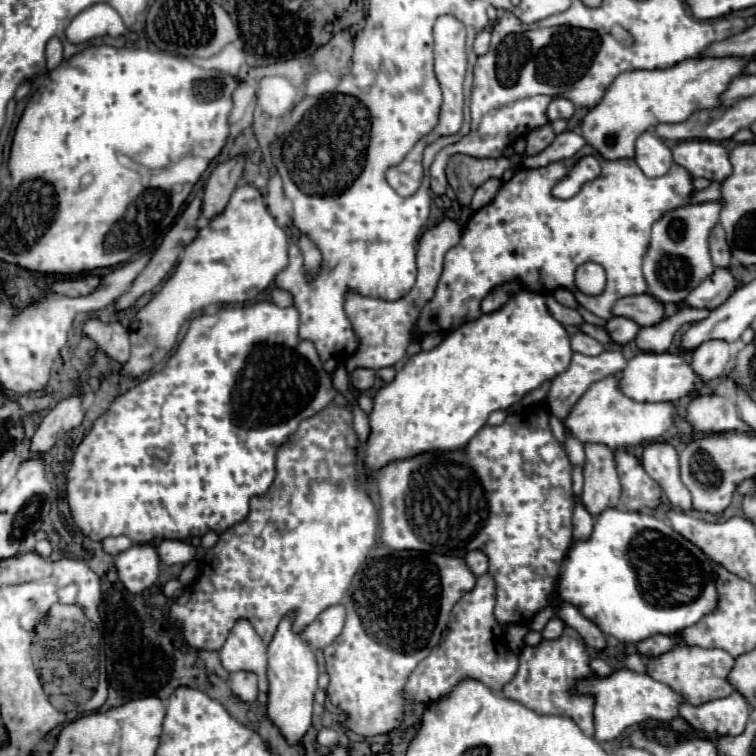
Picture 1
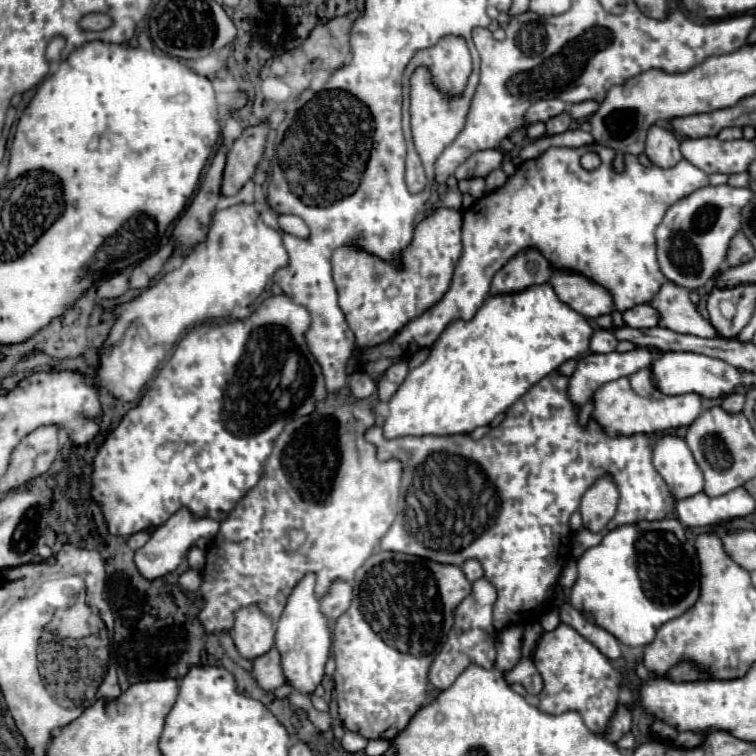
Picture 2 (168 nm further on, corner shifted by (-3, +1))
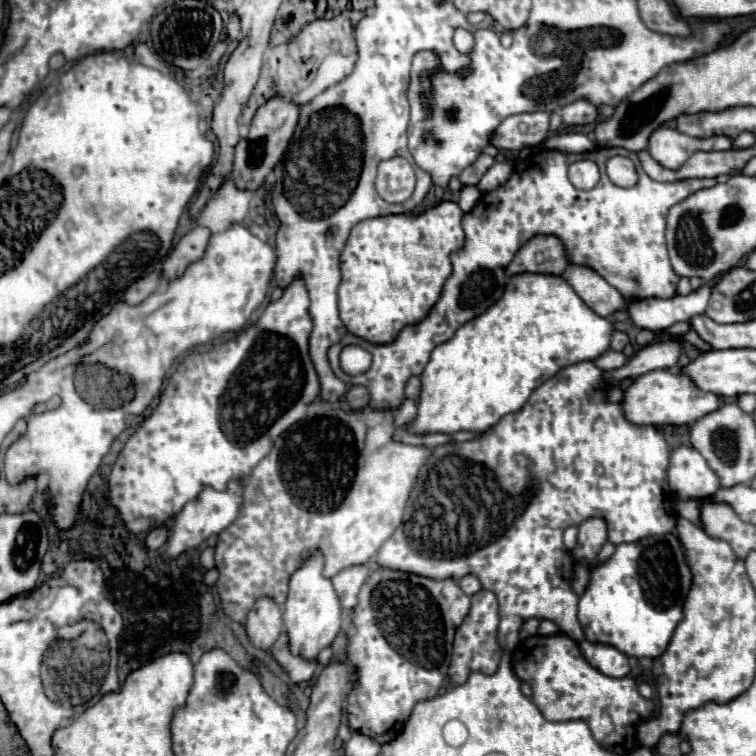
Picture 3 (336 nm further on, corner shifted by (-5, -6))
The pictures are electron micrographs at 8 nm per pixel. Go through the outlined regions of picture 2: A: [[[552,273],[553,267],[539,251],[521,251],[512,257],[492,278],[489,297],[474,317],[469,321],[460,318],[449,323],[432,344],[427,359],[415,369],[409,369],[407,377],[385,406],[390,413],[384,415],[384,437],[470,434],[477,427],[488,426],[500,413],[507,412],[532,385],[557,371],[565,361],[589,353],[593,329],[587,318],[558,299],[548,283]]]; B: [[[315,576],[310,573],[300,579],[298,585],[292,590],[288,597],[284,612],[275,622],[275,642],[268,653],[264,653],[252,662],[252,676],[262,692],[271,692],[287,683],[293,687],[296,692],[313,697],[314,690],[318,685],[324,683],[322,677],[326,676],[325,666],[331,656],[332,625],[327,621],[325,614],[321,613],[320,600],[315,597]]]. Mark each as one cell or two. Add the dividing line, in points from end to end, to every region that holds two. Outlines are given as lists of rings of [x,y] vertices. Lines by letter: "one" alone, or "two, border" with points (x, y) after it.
A: two, border (547, 283), (533, 284), (519, 292), (489, 296)
B: two, border (274, 645), (280, 653), (280, 668), (285, 682)

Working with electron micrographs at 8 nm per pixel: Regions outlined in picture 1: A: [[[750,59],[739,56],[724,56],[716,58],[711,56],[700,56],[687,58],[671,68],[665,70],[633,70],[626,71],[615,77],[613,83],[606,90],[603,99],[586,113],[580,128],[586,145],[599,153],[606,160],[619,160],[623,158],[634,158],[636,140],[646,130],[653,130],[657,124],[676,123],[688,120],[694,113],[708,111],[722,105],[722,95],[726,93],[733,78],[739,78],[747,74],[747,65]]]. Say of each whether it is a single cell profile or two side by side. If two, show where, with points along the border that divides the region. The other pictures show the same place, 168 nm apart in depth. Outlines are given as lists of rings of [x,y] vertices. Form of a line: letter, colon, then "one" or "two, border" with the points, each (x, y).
A: one

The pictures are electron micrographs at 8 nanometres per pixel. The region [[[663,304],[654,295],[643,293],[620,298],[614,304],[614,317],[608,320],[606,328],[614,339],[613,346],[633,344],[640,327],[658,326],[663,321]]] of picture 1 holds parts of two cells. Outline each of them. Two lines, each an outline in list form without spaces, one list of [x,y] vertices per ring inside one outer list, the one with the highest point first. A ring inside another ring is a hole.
[[[643,293],[620,298],[614,304],[614,316],[624,316],[639,324],[639,327],[658,326],[663,321],[663,304],[654,295]]]
[[[614,316],[606,322],[604,326],[609,332],[611,339],[614,339],[613,346],[621,347],[618,344],[633,344],[640,327],[637,322],[634,322],[630,318],[624,316]]]

